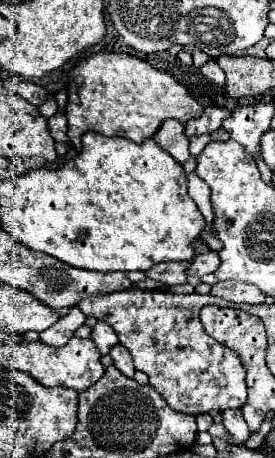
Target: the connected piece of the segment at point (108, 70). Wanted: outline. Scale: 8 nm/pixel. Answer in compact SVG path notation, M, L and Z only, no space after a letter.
M94 54L80 62L76 68L70 70L68 80L68 104L66 104L66 118L68 118L68 138L74 152L82 150L82 134L92 130L104 136L122 136L136 144L140 144L144 138L152 138L164 120L174 118L182 124L186 124L190 118L200 118L204 108L188 94L188 90L178 84L170 74L158 72L148 62L138 60L130 54Z

